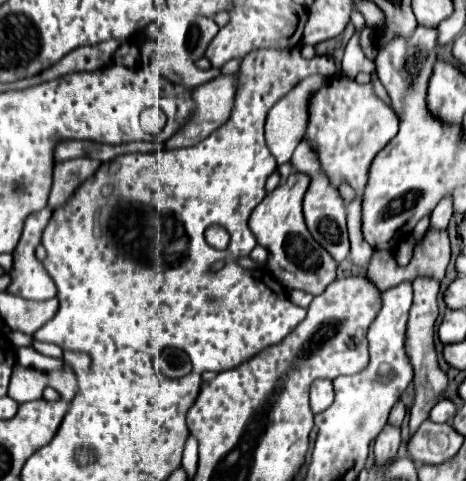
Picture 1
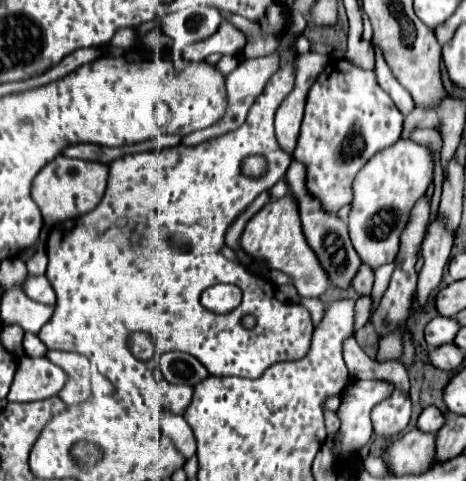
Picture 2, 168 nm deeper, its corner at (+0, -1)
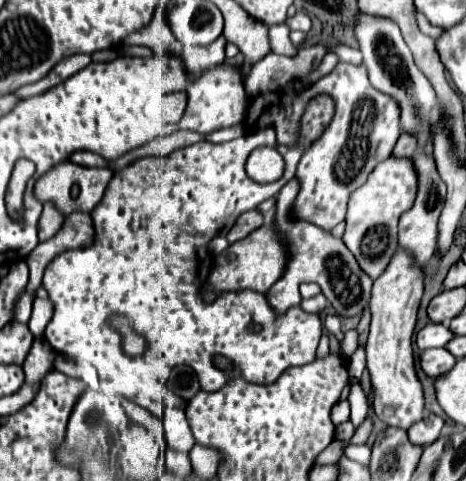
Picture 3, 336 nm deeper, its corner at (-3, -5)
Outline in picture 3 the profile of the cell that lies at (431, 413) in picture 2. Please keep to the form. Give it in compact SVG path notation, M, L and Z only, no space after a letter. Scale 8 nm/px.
M427 415L419 423L411 425L407 429L407 435L409 435L409 439L411 439L413 445L425 447L425 445L433 443L441 435L441 429L443 429L443 419L437 417L437 415Z

